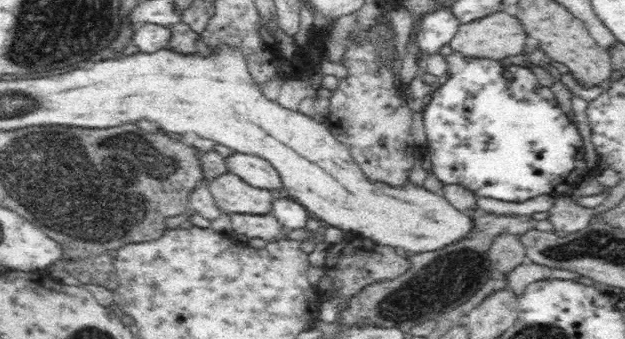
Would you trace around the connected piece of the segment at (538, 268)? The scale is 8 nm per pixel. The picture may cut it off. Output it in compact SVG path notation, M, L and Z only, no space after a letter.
M526 261L526 263L506 272L504 279L506 279L508 287L510 287L514 293L522 295L531 283L546 280L575 282L578 281L578 279L582 279L582 276L584 275L576 273L575 271L552 269Z

